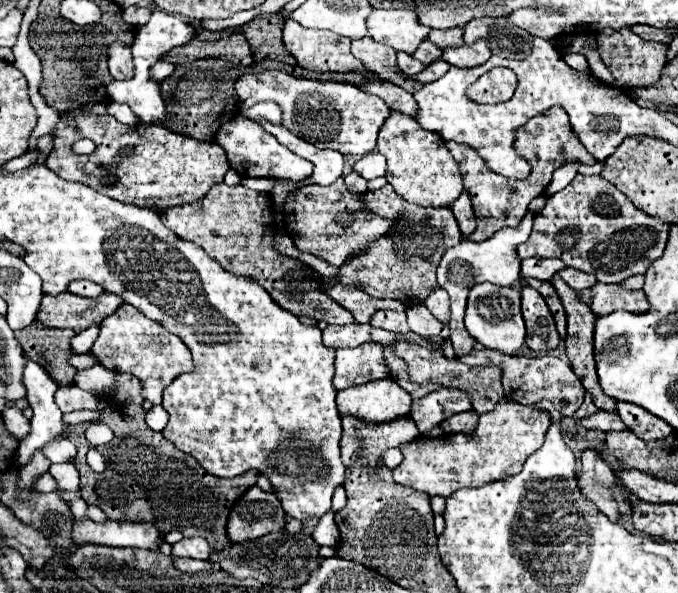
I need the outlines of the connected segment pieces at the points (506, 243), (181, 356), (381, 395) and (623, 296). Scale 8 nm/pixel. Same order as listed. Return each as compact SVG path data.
M523 218L523 222L517 228L503 228L499 232L495 232L495 236L491 236L485 242L461 240L457 246L449 248L443 254L443 258L437 266L437 282L443 290L447 290L449 298L451 298L451 320L449 320L451 336L449 336L449 340L453 342L453 348L455 348L457 356L469 354L475 348L475 342L477 342L467 334L467 330L463 326L463 316L465 316L465 304L467 304L469 290L479 282L495 282L497 286L513 286L519 280L521 258L517 254L517 246L529 238L531 224L533 224L533 218Z
M123 304L115 314L107 316L101 322L99 338L95 340L91 352L105 368L113 372L127 372L139 378L143 386L143 392L141 392L143 398L153 404L161 404L161 394L169 382L173 382L177 376L185 372L195 370L191 352L183 344L183 340L179 340L161 324L149 320L145 314L141 314L137 308L129 304Z
M391 378L361 386L349 386L337 392L339 414L357 416L369 424L385 424L401 416L409 416L411 402L413 398Z
M597 282L593 286L593 304L591 304L593 314L605 316L611 314L613 310L627 310L627 312L647 312L649 302L643 294L643 290L629 292L623 286L617 284L601 284Z

